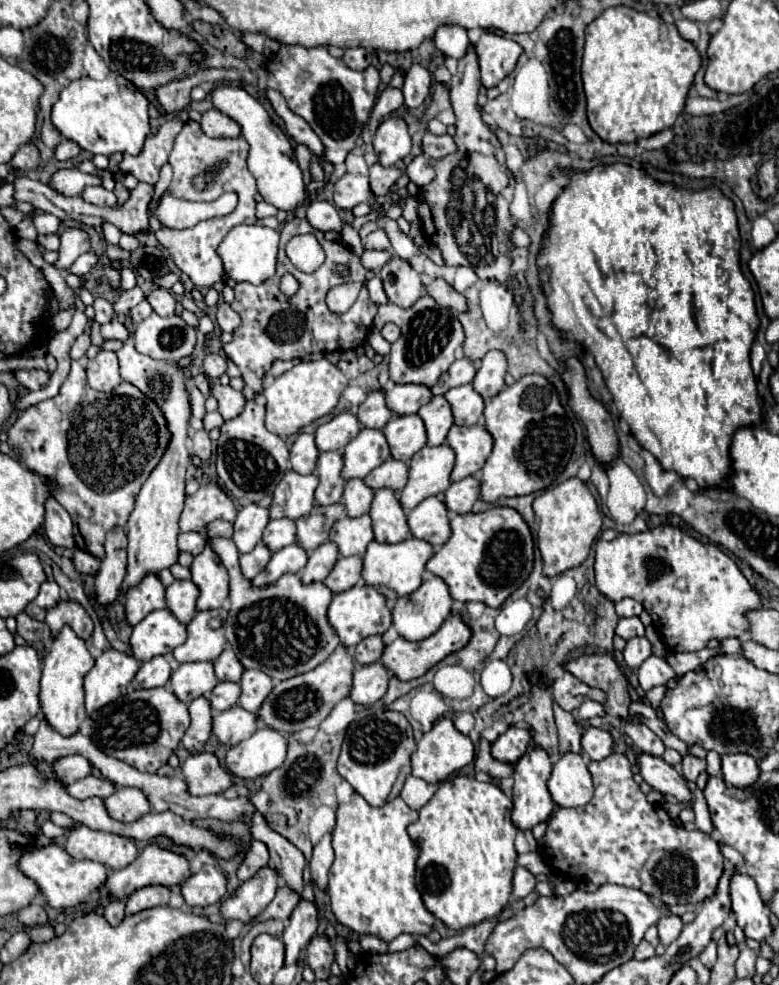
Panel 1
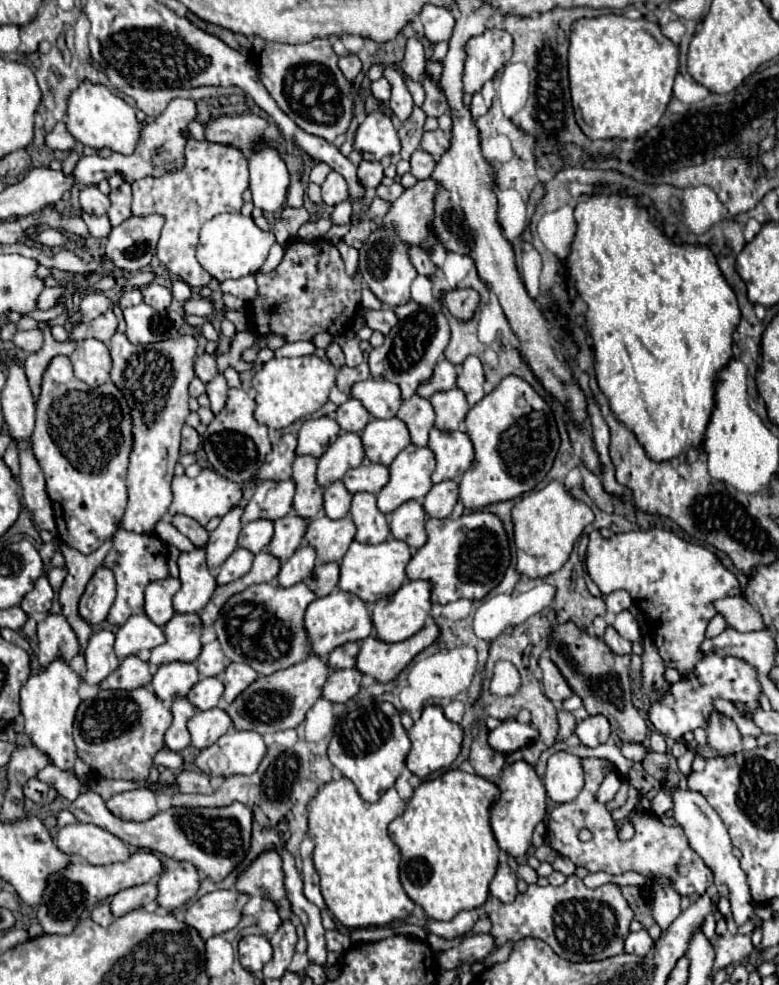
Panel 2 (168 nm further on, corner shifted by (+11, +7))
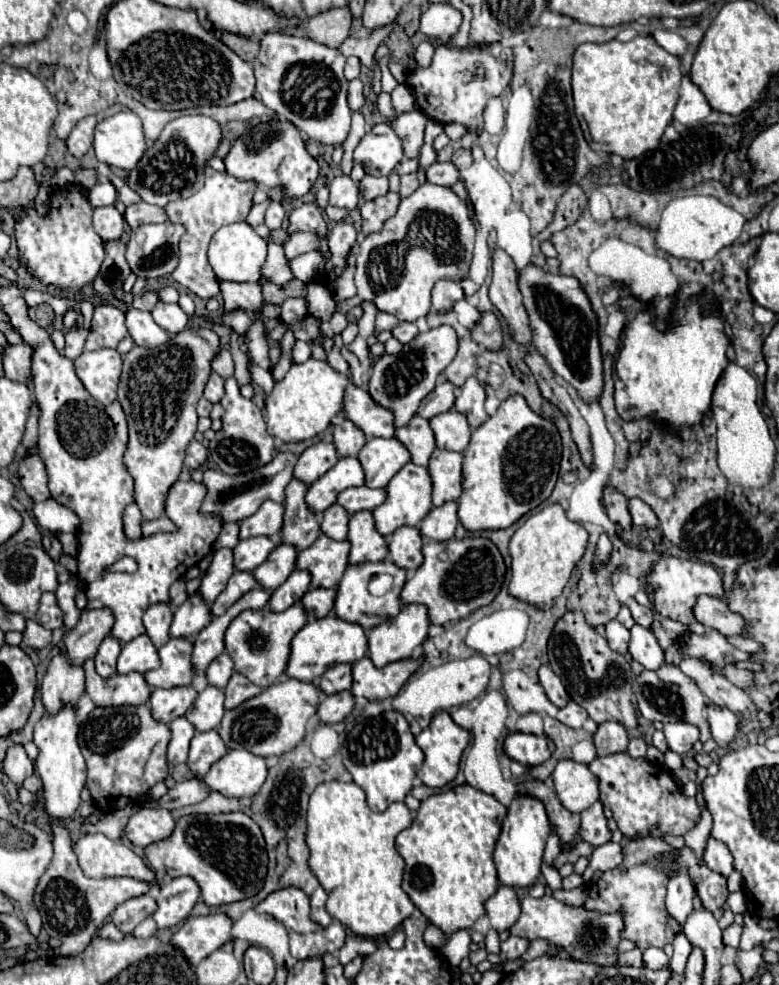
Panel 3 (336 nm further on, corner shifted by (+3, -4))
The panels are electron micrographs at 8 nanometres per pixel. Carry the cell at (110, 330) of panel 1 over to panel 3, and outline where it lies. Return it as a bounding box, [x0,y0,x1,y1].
[85,304,127,350]

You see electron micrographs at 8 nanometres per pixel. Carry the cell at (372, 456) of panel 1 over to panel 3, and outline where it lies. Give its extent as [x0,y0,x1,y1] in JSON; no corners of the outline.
[305,456,365,512]

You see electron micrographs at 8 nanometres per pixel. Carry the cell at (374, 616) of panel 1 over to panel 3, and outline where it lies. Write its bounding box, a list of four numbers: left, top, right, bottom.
[287,614,369,682]

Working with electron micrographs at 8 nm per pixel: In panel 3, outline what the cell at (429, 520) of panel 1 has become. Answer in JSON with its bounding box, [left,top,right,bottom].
[389,526,423,572]

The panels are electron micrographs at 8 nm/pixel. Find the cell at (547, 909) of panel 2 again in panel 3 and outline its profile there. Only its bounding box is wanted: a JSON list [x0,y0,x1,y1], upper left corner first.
[509,896,623,966]

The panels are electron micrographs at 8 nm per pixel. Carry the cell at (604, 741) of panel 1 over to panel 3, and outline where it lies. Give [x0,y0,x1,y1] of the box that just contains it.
[593,722,627,756]

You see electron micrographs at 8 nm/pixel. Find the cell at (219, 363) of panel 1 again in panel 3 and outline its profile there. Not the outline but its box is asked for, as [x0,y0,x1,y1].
[205,372,225,402]

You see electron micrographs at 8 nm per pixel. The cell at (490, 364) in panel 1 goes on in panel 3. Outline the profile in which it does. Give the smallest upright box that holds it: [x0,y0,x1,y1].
[455,378,487,430]

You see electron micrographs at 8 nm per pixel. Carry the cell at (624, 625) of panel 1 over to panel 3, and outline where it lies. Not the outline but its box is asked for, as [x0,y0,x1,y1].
[629,624,665,670]

